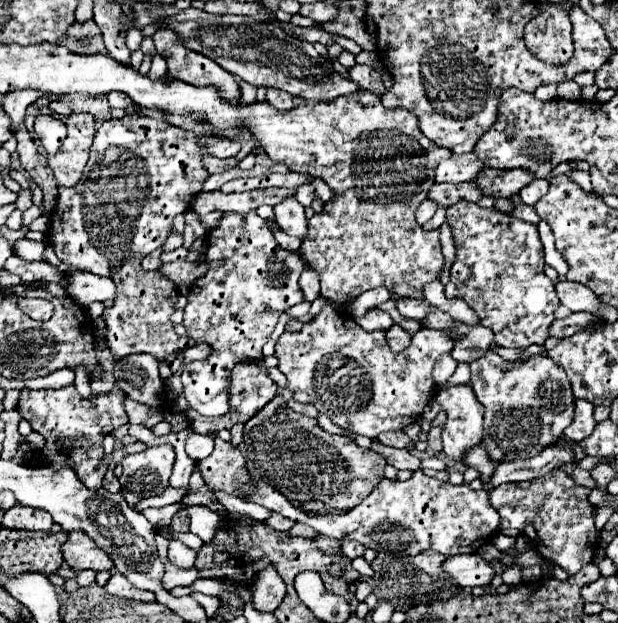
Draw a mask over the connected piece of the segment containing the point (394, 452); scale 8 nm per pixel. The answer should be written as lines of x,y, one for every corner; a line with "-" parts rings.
373,440
371,450
379,452
387,460
387,464
391,464
395,470
417,470
419,468
419,458
413,456
409,450
389,448
389,446
383,446
379,440

